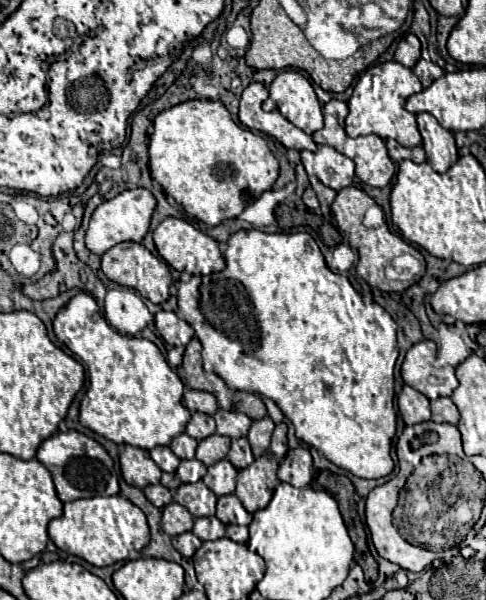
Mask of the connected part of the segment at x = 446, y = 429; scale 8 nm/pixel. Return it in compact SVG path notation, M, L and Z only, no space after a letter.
M425 422L425 428L429 428L431 432L435 432L437 440L431 444L431 454L455 454L459 458L465 458L463 454L463 446L461 446L461 434L457 430L457 426L453 424L433 424L433 422Z

